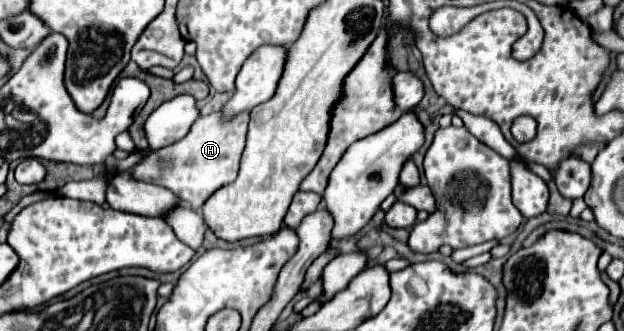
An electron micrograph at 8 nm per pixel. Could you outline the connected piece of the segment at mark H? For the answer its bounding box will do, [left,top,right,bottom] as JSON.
[129,112,249,212]

